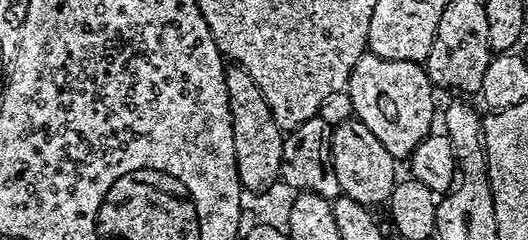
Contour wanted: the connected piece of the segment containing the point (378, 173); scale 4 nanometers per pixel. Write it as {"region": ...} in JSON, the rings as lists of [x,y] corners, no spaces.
{"region":[[[352,118],[334,125],[331,134],[331,149],[333,150],[333,170],[337,170],[339,191],[344,196],[353,198],[356,204],[364,206],[386,205],[390,201],[397,183],[395,176],[396,157],[381,146],[377,134],[365,126],[357,118]]]}

